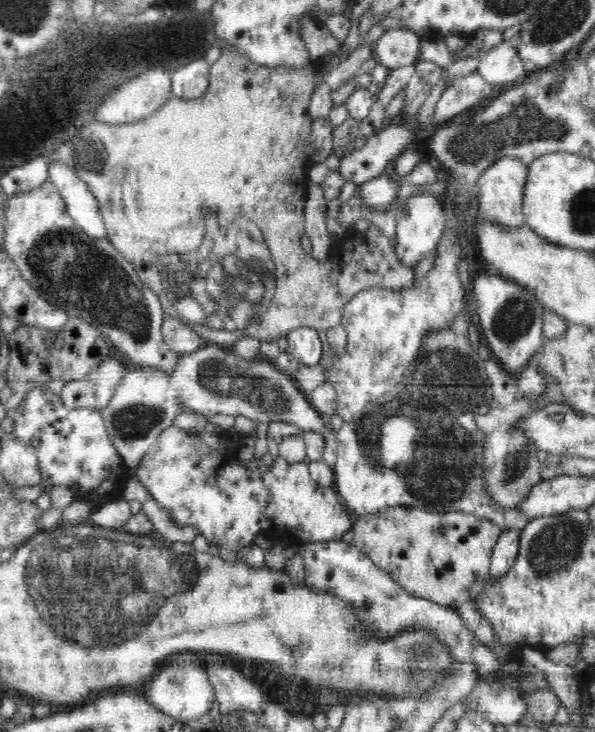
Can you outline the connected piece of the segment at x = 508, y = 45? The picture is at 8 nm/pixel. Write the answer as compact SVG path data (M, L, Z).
M503 40L480 57L480 75L497 91L522 82L527 71L513 41Z

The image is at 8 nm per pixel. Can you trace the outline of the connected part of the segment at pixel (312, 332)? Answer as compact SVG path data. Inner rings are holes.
M300 327L287 334L288 349L300 364L316 366L322 356L322 340L318 331L310 327Z

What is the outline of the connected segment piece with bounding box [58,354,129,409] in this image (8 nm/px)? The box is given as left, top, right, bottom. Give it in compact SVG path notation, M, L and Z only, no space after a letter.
M113 354L84 378L65 382L58 397L69 409L104 408L128 371L120 357Z

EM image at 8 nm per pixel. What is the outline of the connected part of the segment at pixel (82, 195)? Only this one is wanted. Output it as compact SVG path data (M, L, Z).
M52 162L48 167L48 179L58 189L66 203L72 221L92 239L107 236L107 229L100 213L98 199L74 167L64 162Z

